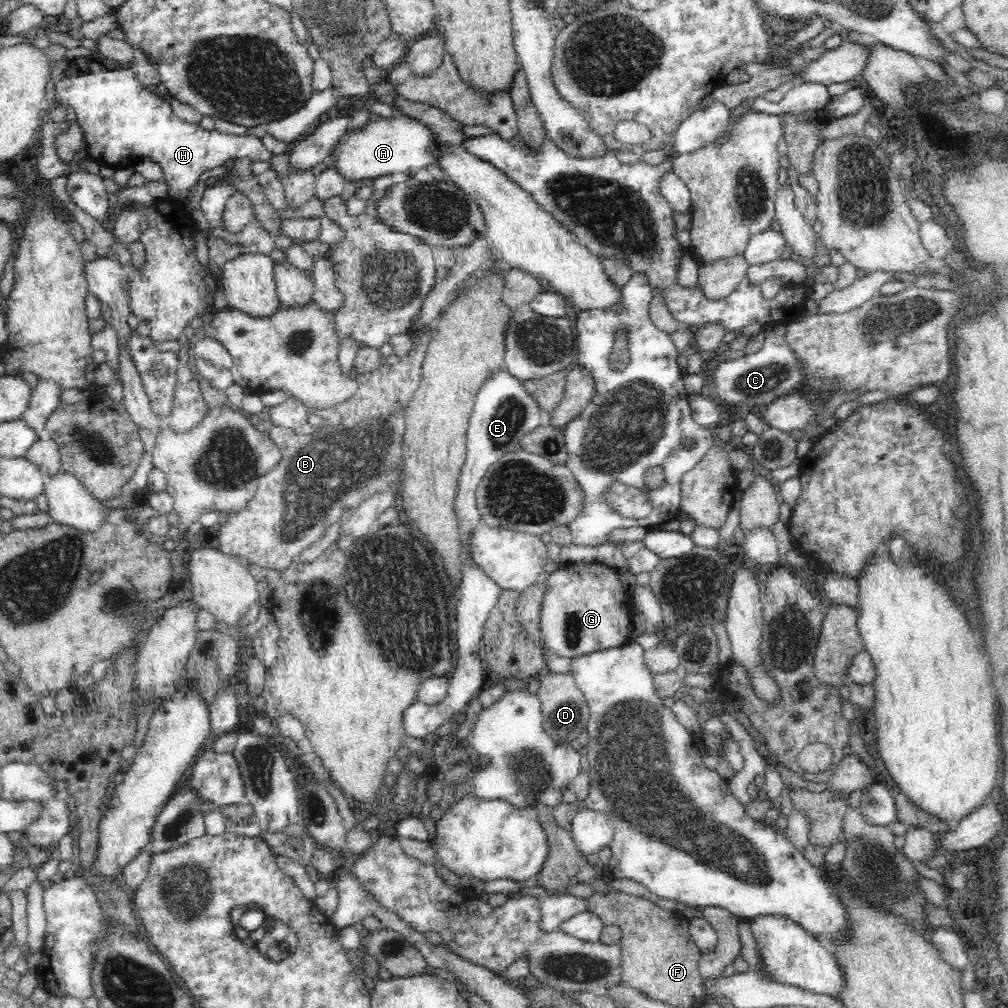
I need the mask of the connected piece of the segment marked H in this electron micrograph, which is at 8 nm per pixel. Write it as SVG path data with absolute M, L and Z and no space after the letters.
M89 59L86 63L74 62L67 65L67 69L66 76L55 83L56 100L69 111L69 120L73 119L79 124L88 157L100 167L110 167L116 171L134 167L140 160L148 158L158 163L164 171L170 198L184 200L192 190L192 186L197 183L200 174L220 167L228 160L259 162L268 161L273 157L262 139L255 135L224 134L216 129L206 130L199 123L187 123L178 119L172 113L167 98L142 87L131 69L108 70L102 63L93 59Z

